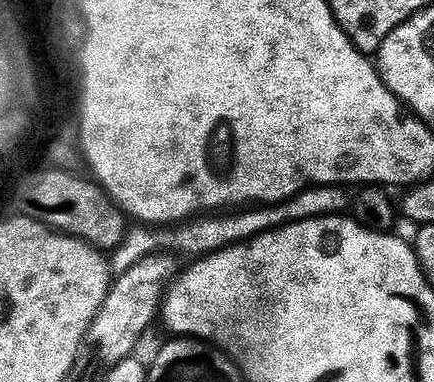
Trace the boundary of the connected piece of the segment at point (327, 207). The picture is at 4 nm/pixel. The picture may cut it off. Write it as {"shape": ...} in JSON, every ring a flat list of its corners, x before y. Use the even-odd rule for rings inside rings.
{"shape":[[315,186,303,190,289,201,279,202,274,206,256,207,253,208,256,209,254,211,250,211,251,209,240,211,237,212,240,213,238,215,230,215,231,213,208,215,166,230,136,227,134,231,129,230,116,249,111,252,108,261,109,268,113,274,119,275,128,271,143,257,153,256,160,252,179,253,180,251,190,255,189,257,207,256,209,253,227,249,231,245,252,240,258,234,278,229,290,222,340,215,350,205,350,199,345,193,347,192,339,186]]}

